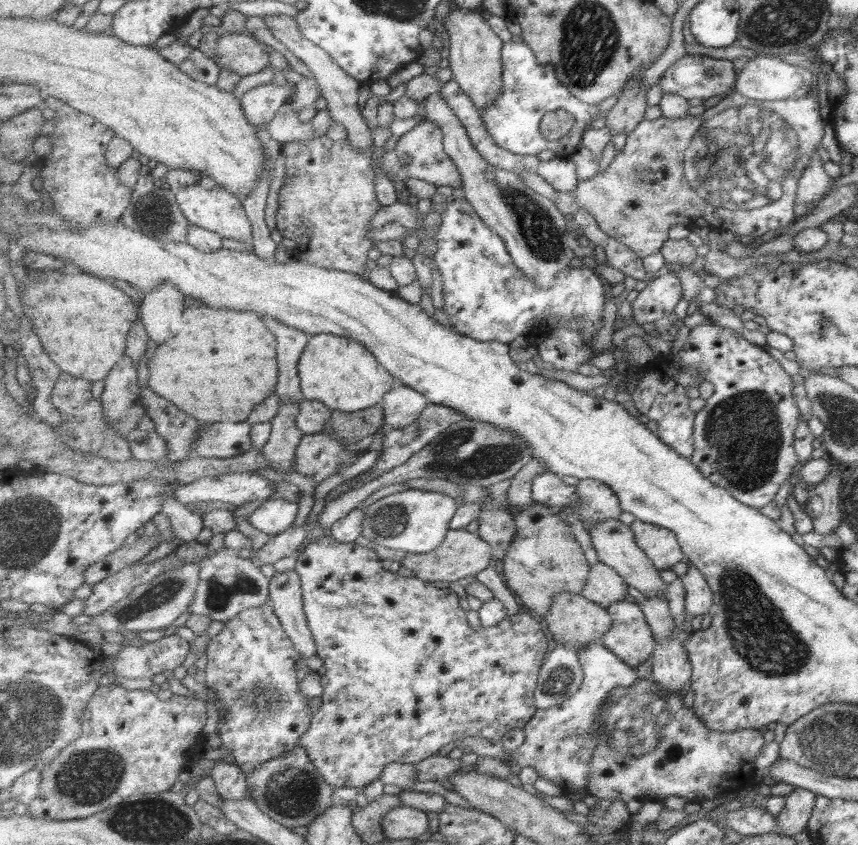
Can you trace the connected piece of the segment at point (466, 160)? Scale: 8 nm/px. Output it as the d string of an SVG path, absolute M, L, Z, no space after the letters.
M440 93L429 95L423 102L423 108L425 118L441 127L444 149L464 176L465 198L476 208L487 226L504 239L517 268L532 277L543 290L549 290L556 276L571 266L571 260L575 258L574 234L568 228L569 220L552 199L527 186L517 173L488 161L472 144L468 130Z

